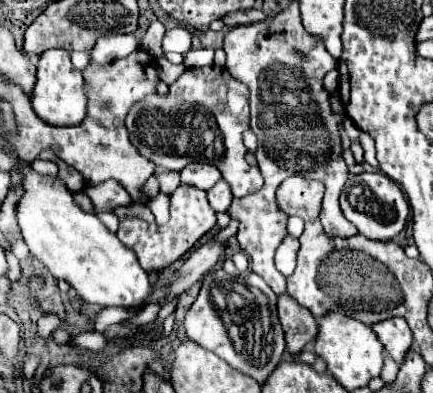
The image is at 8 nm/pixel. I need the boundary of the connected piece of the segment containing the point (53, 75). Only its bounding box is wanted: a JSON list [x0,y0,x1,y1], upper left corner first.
[32,49,86,127]

